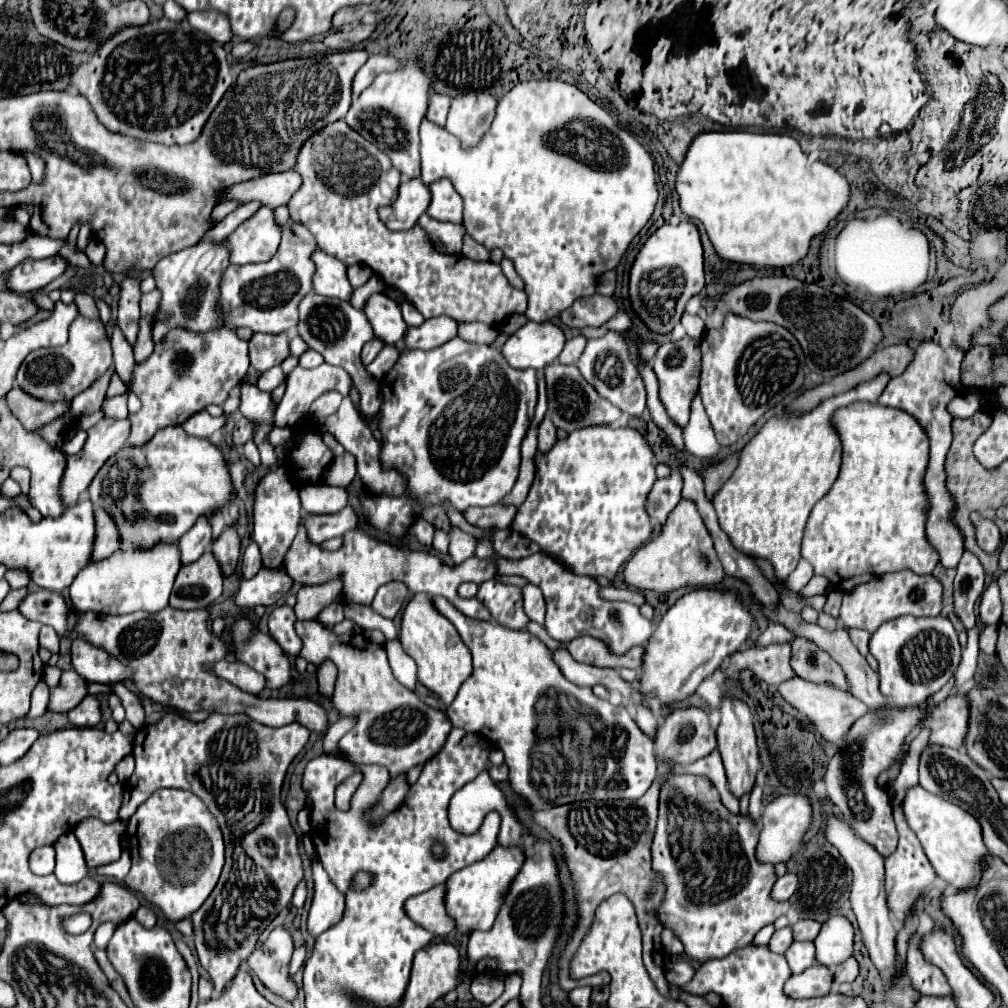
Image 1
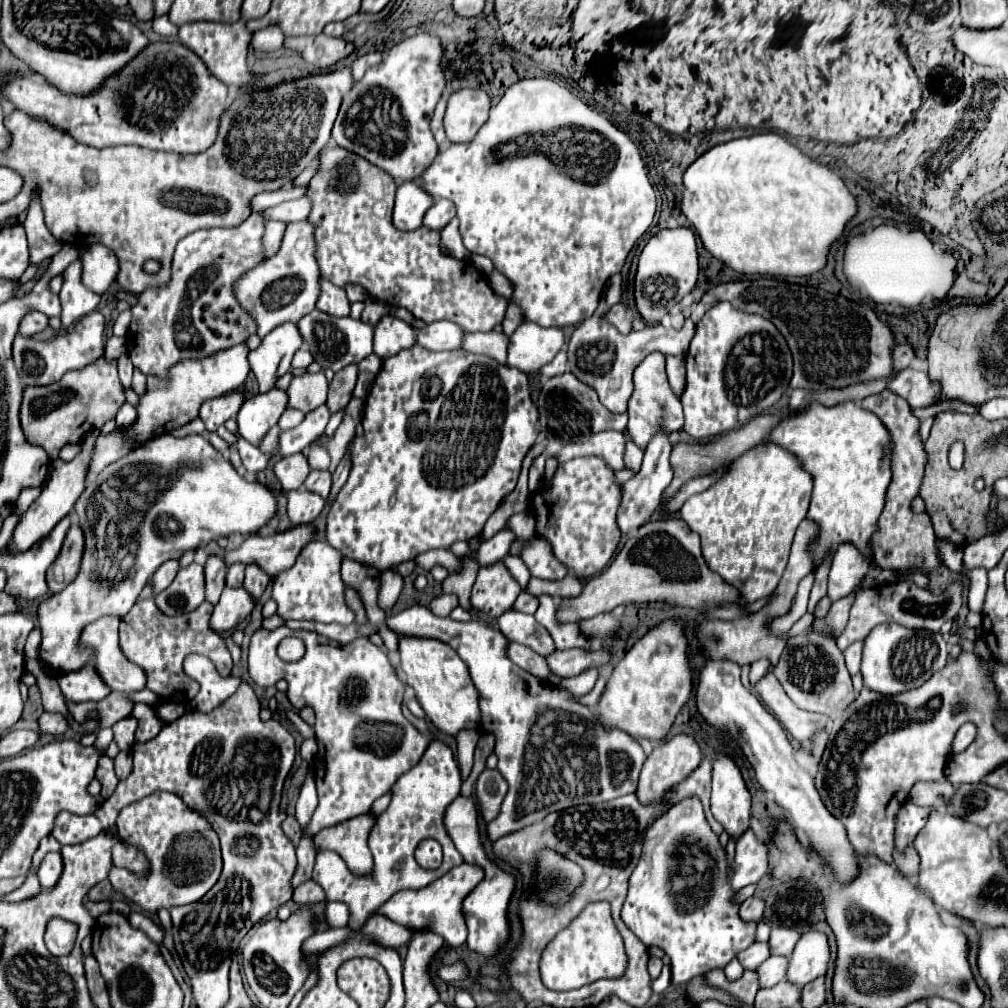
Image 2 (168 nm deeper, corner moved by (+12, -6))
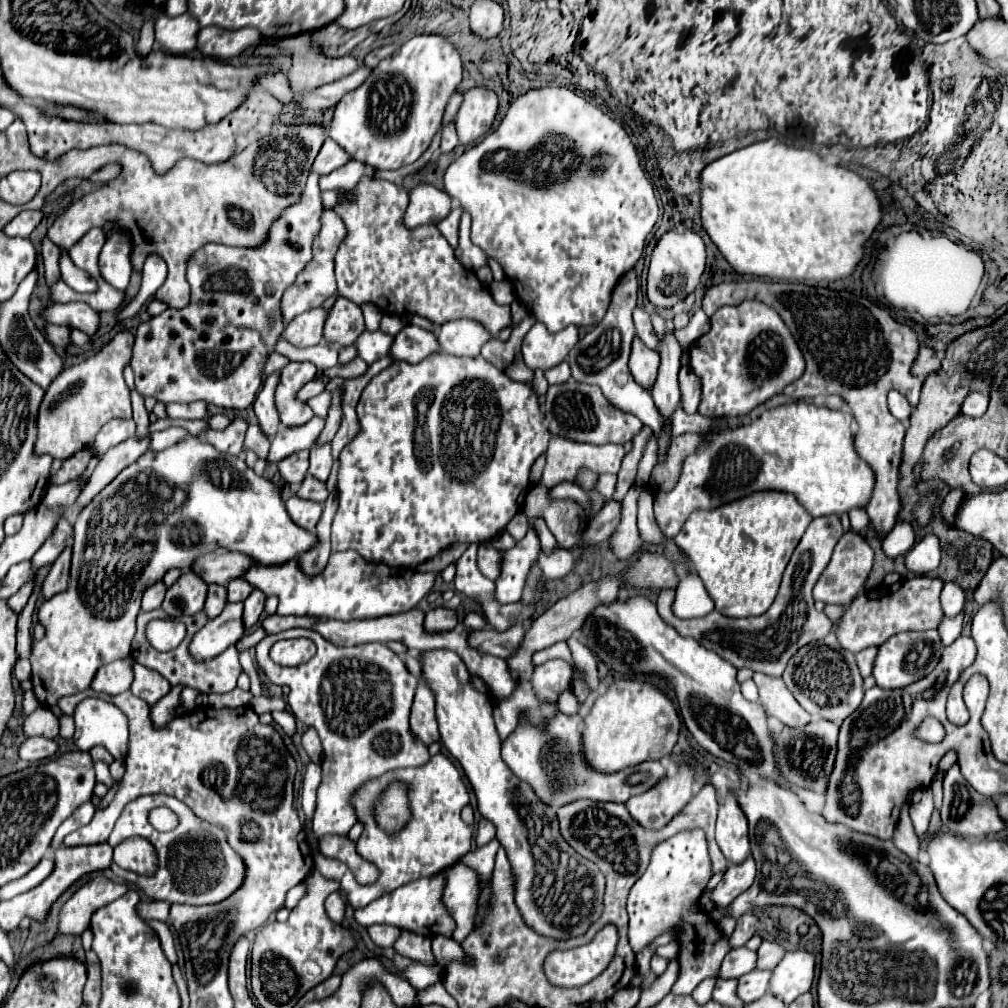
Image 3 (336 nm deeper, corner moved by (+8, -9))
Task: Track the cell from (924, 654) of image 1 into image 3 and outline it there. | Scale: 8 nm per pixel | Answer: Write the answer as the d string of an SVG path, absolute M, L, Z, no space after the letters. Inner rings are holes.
M935 629L921 633L911 633L911 631L897 633L879 647L879 655L873 667L873 677L881 689L899 689L911 685L913 681L923 679L935 669L935 665L941 659L941 653L943 653L943 645Z

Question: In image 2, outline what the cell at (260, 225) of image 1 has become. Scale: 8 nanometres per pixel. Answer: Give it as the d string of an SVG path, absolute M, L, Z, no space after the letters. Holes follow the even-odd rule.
M269 220L265 224L265 234L263 234L263 258L277 254L281 238L283 238L283 230L285 230L285 222L277 222L277 220Z

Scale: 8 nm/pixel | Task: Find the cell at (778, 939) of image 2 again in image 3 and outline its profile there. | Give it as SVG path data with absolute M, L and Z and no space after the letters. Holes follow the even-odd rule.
M763 941L761 947L757 949L757 969L773 969L781 959L783 959L785 951L777 945L777 943L769 943Z

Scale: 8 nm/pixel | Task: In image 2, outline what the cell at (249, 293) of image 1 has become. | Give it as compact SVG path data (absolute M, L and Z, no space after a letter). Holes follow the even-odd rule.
M305 220L287 224L279 252L257 264L253 270L247 270L247 274L241 274L241 278L233 282L235 298L241 302L241 308L247 310L251 318L255 318L259 338L269 334L279 324L299 322L315 308L319 296L319 266L315 262L313 250L313 226Z

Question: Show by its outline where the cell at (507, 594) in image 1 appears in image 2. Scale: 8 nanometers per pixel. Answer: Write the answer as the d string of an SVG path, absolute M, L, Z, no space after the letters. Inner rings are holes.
M503 562L479 570L471 592L471 604L491 618L505 614L517 600L521 586L513 580Z

